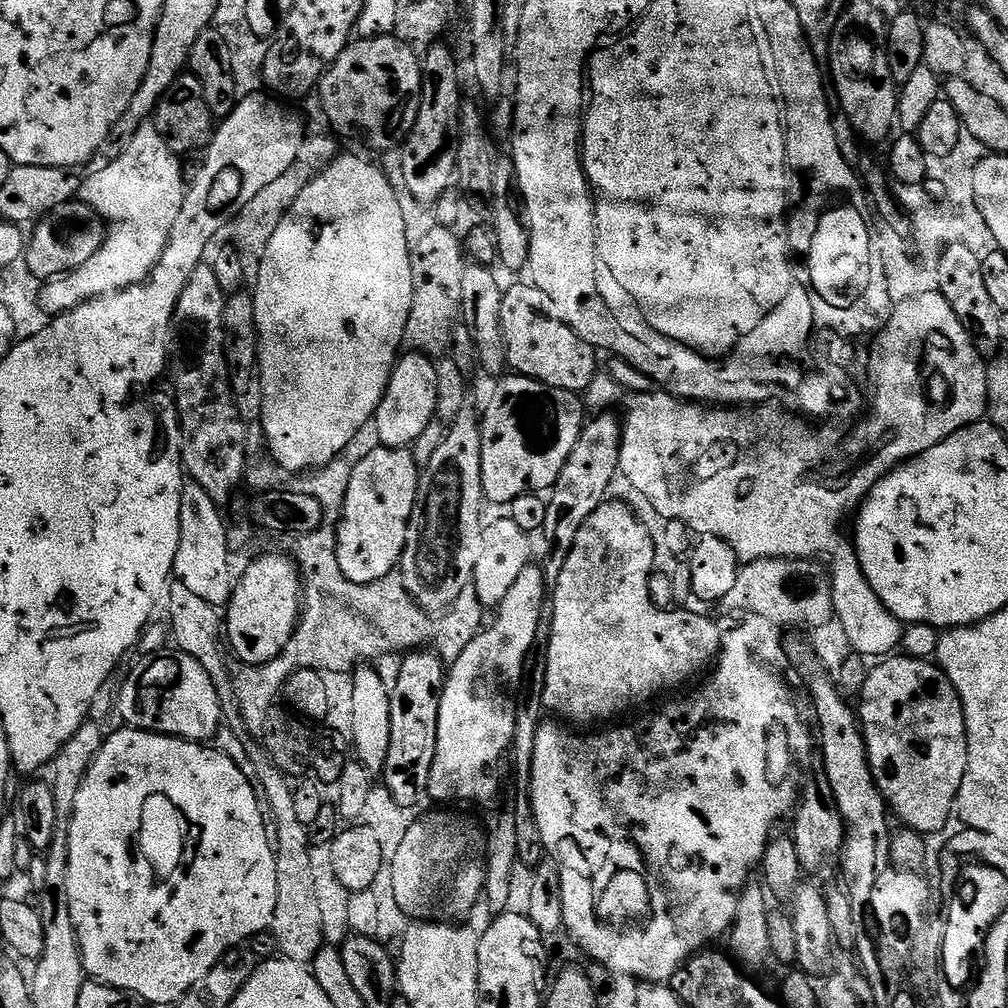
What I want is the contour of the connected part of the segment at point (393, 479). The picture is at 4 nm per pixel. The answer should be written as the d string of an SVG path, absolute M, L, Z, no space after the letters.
M383 446L368 452L359 461L355 461L350 486L346 490L346 498L338 517L338 524L348 524L348 532L344 536L360 536L360 544L352 544L352 556L344 552L344 564L352 560L360 572L352 572L356 576L356 584L364 580L373 583L372 576L386 577L398 567L405 550L408 523L412 521L418 508L416 495L420 492L420 468L404 446Z

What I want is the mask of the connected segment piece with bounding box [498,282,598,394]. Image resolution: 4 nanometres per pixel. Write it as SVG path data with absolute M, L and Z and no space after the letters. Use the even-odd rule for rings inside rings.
M525 282L521 288L512 288L503 293L504 301L502 302L502 310L498 313L498 332L504 336L504 344L507 348L506 359L513 364L515 371L522 376L529 376L531 380L541 380L543 384L550 388L561 388L563 392L573 394L584 394L589 391L590 381L588 376L593 379L596 374L592 370L592 358L598 354L595 348L590 345L584 348L586 342L580 344L582 338L576 340L578 334L574 334L574 330L570 326L560 328L560 324L556 324L556 320L548 320L548 314L551 308L546 312L540 312L540 308L544 308L545 304L540 304L540 293L531 283Z

